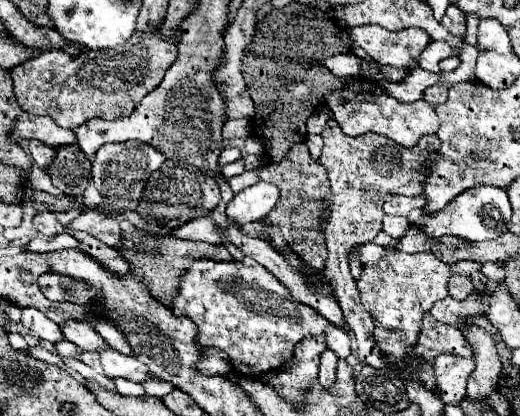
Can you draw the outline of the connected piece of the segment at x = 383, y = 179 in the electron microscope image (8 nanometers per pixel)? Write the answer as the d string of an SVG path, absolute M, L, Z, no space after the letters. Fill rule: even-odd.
M334 120L326 124L322 136L324 136L324 148L318 162L326 168L328 178L332 182L332 210L326 226L328 260L326 260L324 276L328 278L328 282L332 282L344 318L348 322L348 328L356 336L358 358L374 368L388 368L372 338L374 322L360 302L360 292L350 276L346 254L350 252L352 246L374 240L374 236L382 230L384 212L382 206L376 204L382 204L388 192L406 194L406 196L418 196L422 192L422 182L426 176L424 170L428 168L434 152L440 148L440 142L436 136L424 136L414 148L404 148L404 146L396 146L394 142L388 142L388 138L380 134L370 134L370 136L366 134L360 138L352 138L344 134ZM350 144L352 144L352 154L350 154Z

